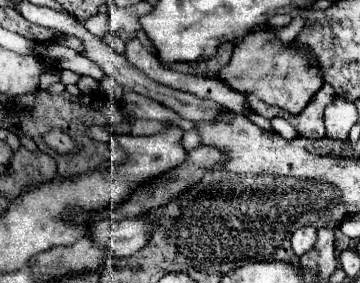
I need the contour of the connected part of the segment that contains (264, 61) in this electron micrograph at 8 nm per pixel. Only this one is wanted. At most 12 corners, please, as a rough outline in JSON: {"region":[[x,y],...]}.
{"region":[[270,30],[236,44],[216,78],[300,114],[324,84]]}

